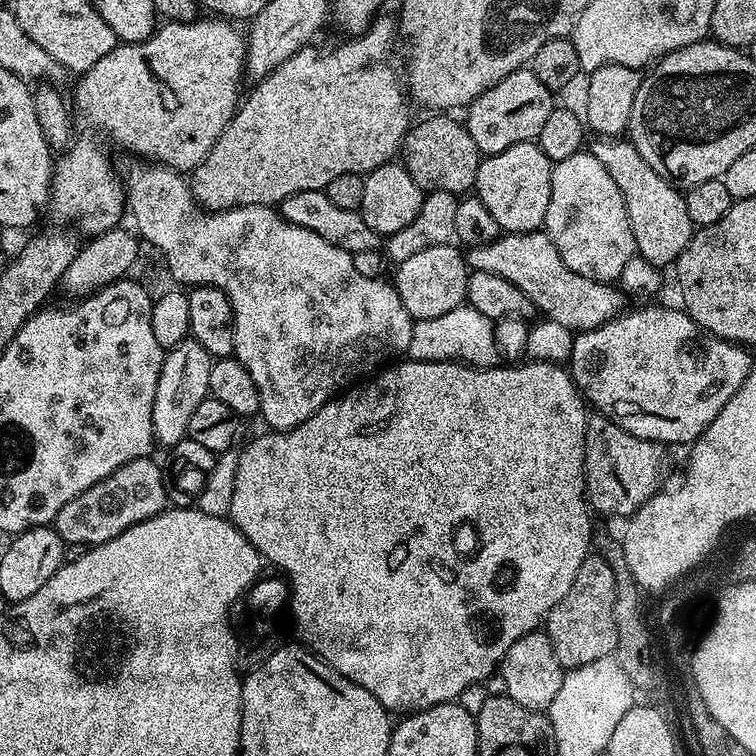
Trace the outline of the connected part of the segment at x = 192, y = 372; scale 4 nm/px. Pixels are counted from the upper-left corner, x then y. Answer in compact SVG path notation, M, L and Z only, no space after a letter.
M194 339L178 342L178 346L167 349L158 378L158 390L154 390L154 414L152 415L152 434L157 445L171 450L188 435L190 418L194 409L203 400L209 399L210 366L214 357Z

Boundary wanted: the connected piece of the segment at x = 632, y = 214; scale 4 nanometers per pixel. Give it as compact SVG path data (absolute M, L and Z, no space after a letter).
M596 138L590 144L590 150L602 166L614 178L618 190L622 190L622 198L626 202L626 214L630 218L630 230L634 234L634 242L638 256L655 266L671 265L677 261L694 233L694 225L690 222L690 210L686 210L684 192L670 183L638 154L628 138Z

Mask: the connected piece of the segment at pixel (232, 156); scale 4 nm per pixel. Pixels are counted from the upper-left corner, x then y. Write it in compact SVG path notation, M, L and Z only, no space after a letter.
M377 15L365 32L349 35L341 44L298 50L259 81L249 96L247 93L243 97L210 154L190 174L192 193L201 208L221 212L251 204L276 206L290 198L290 194L306 190L319 192L342 174L367 174L397 159L414 115L405 81L392 65L396 40L398 44L398 24L393 17L391 20L384 15Z

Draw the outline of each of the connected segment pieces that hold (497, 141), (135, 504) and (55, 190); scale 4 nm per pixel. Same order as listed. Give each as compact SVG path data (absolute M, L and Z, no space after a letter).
M525 66L506 74L502 82L490 86L490 90L468 105L466 127L481 154L501 152L518 142L535 141L553 107L553 89L542 86L531 67Z
M143 456L126 462L126 466L118 466L114 474L102 478L102 482L94 482L90 490L66 502L66 506L58 510L54 527L56 533L63 538L65 545L91 546L110 542L110 538L118 538L122 530L138 522L146 522L146 518L154 518L159 512L165 511L169 504L170 493L161 465L159 468L152 458Z
M77 135L66 151L55 161L52 170L52 195L46 209L47 215L56 219L60 226L75 226L81 233L88 232L89 237L99 236L117 227L126 216L126 189L121 177L112 169L112 160L104 153L104 148L92 136Z

